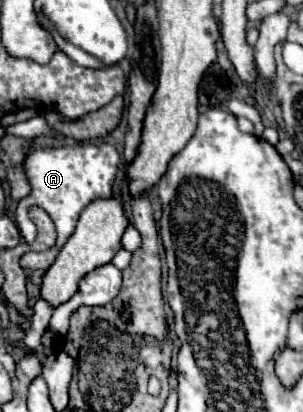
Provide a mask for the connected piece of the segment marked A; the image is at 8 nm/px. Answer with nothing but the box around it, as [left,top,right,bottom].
[17,144,119,270]

